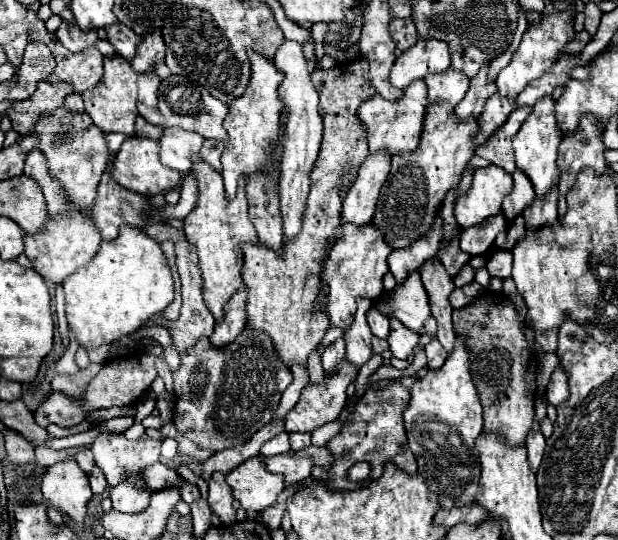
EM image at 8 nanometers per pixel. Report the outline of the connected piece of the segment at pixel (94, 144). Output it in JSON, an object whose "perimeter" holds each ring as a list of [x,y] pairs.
{"perimeter":[[[67,106],[57,108],[53,114],[43,114],[29,134],[39,138],[37,150],[41,150],[47,158],[49,176],[59,182],[65,194],[67,210],[57,216],[47,216],[45,226],[37,234],[23,236],[25,254],[31,260],[35,272],[39,272],[47,282],[61,284],[69,274],[73,274],[73,270],[91,262],[99,250],[101,232],[91,218],[91,208],[111,150],[107,146],[105,132],[93,124],[89,114],[73,112]]]}

